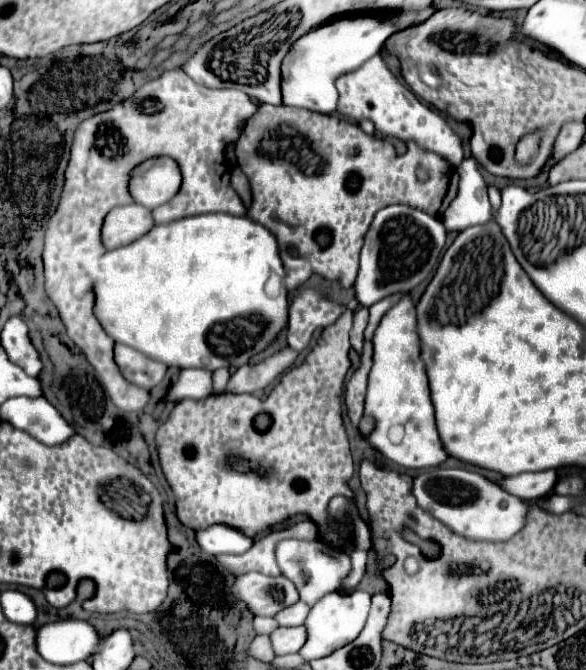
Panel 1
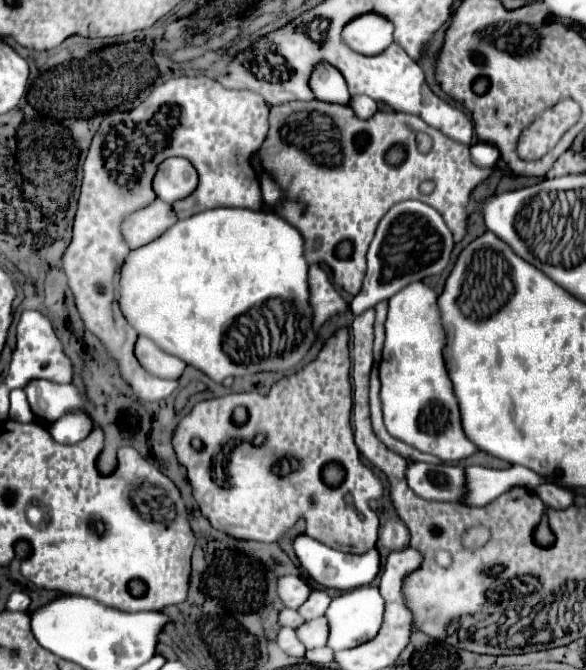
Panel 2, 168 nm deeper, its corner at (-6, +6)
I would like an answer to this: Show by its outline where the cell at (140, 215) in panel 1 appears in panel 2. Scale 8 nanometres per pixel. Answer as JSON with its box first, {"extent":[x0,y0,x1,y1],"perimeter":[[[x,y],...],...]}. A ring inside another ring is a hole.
{"extent":[122,198,178,248],"perimeter":[[[156,198],[152,204],[132,212],[122,222],[122,236],[130,248],[144,246],[152,242],[152,238],[158,238],[160,234],[164,234],[164,230],[168,230],[168,226],[172,226],[172,222],[176,220],[178,218],[172,206]]]}

